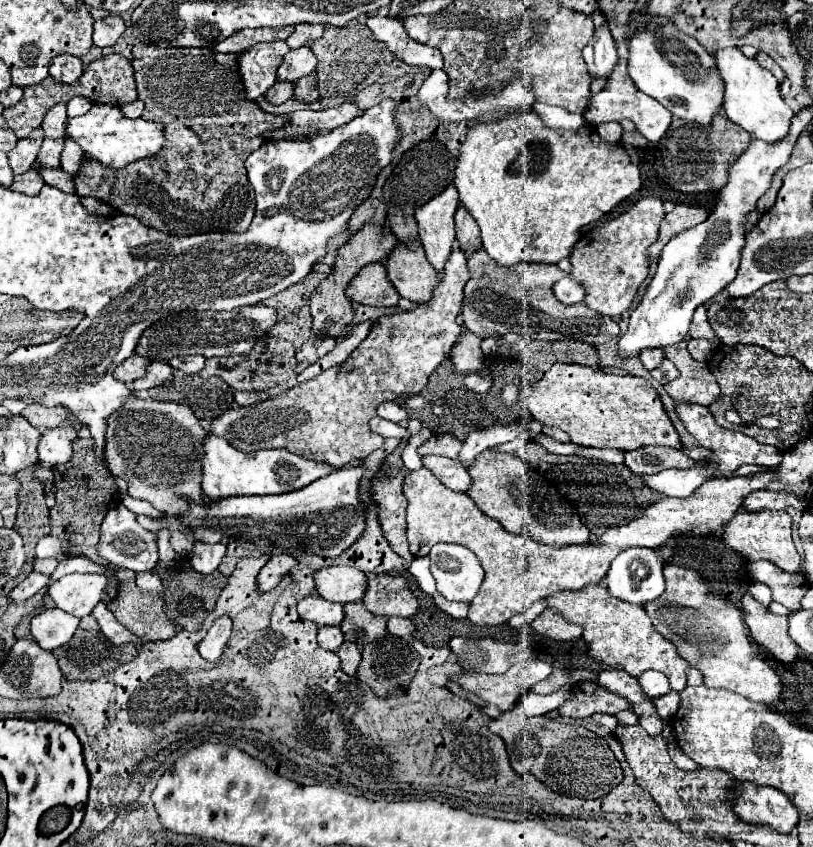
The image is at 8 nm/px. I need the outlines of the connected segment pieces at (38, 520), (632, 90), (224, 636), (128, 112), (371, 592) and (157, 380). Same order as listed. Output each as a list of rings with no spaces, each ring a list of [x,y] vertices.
[[[35,465],[27,467],[17,473],[17,479],[21,481],[21,491],[19,491],[19,509],[17,509],[17,521],[15,523],[25,523],[21,531],[23,535],[31,537],[45,537],[49,535],[49,509],[45,505],[45,495],[43,495],[43,483],[35,477]]]
[[[629,39],[621,41],[617,45],[617,51],[619,51],[619,65],[613,69],[613,73],[609,75],[609,81],[607,85],[597,93],[597,95],[591,95],[589,99],[589,105],[585,107],[583,111],[583,117],[585,121],[589,123],[595,123],[595,125],[601,125],[601,123],[607,123],[607,121],[621,121],[621,119],[631,119],[637,127],[637,131],[649,139],[651,143],[657,143],[665,131],[669,129],[669,123],[671,123],[671,113],[665,111],[665,107],[661,103],[657,103],[655,99],[651,99],[649,95],[637,91],[637,87],[633,85],[633,81],[629,79],[627,75],[627,69],[625,69],[625,59],[627,59],[627,43]]]
[[[221,615],[219,619],[213,621],[205,639],[199,643],[201,657],[207,661],[217,661],[221,657],[227,641],[229,641],[229,635],[231,635],[231,617]]]
[[[135,99],[135,101],[131,101],[129,105],[123,105],[123,107],[121,107],[121,113],[123,113],[125,117],[137,119],[137,117],[141,117],[141,113],[143,113],[143,107],[145,107],[145,103],[143,103],[141,99]]]
[[[367,573],[363,603],[371,613],[383,617],[411,617],[417,611],[417,599],[401,575]]]
[[[151,361],[149,367],[147,367],[147,373],[133,381],[133,391],[145,391],[145,389],[151,389],[151,387],[157,387],[157,385],[163,385],[165,381],[171,379],[171,365],[165,363],[165,361]]]

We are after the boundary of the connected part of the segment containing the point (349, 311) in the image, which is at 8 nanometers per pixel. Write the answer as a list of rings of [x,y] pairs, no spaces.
[[[365,223],[357,233],[353,233],[345,245],[341,245],[337,249],[337,257],[335,257],[335,265],[331,269],[331,273],[315,287],[315,291],[311,293],[311,315],[313,315],[313,331],[327,337],[339,337],[343,333],[345,327],[351,325],[353,319],[353,307],[351,301],[345,297],[345,287],[349,285],[349,279],[353,279],[353,275],[367,263],[375,263],[375,261],[385,261],[385,255],[389,255],[389,251],[393,251],[393,247],[397,245],[397,237],[391,233],[391,229],[387,229],[385,225],[375,225],[375,223]]]

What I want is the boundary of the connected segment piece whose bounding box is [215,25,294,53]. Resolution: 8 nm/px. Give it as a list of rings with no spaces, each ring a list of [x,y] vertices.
[[[287,25],[279,29],[272,29],[271,27],[245,29],[245,31],[239,31],[239,33],[227,37],[225,41],[217,43],[215,51],[219,51],[219,53],[241,53],[241,51],[249,49],[255,43],[276,40],[285,41],[292,34],[293,30],[293,25]]]

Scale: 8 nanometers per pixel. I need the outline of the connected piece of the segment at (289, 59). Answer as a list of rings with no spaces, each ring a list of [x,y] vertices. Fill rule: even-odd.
[[[309,47],[293,49],[285,55],[285,61],[281,63],[281,67],[277,71],[277,79],[295,83],[297,79],[313,73],[315,67],[317,67],[317,57],[313,55],[313,51]]]

